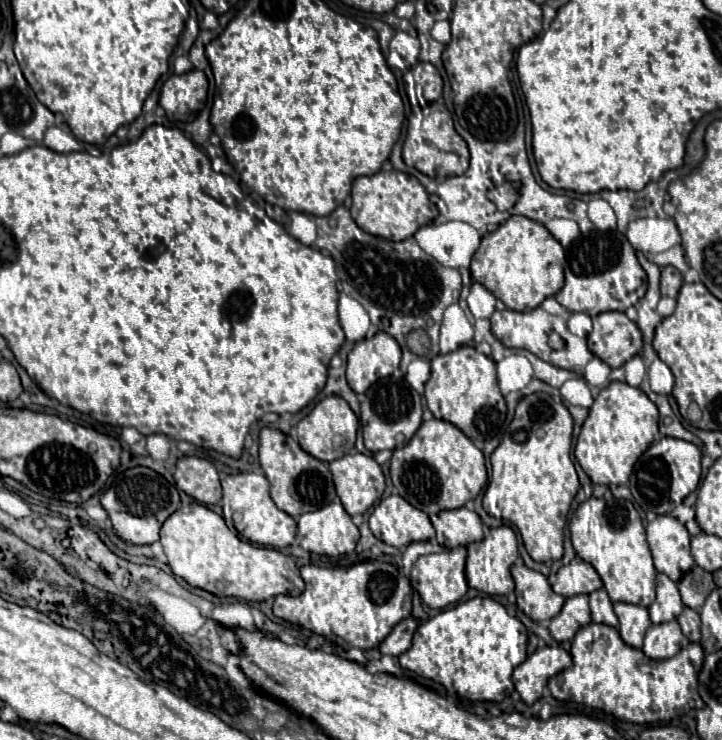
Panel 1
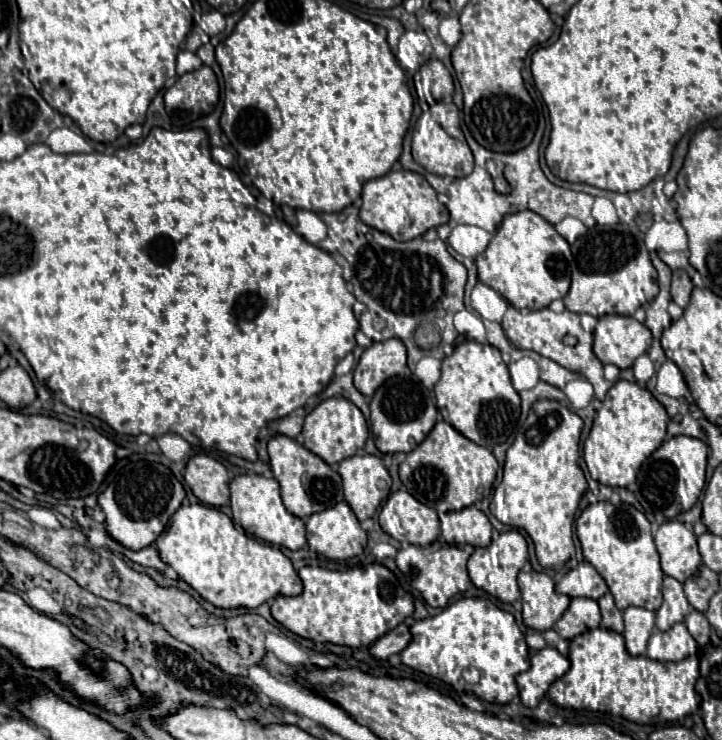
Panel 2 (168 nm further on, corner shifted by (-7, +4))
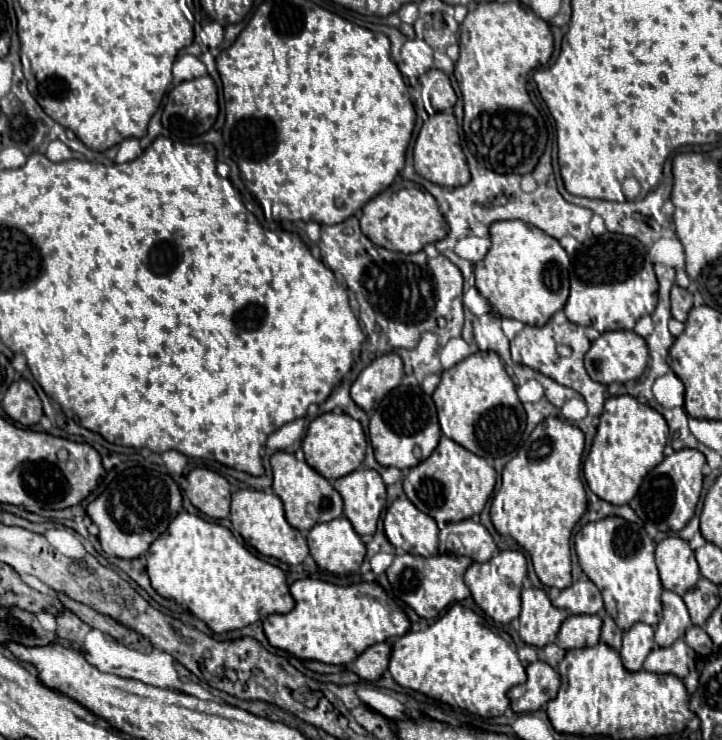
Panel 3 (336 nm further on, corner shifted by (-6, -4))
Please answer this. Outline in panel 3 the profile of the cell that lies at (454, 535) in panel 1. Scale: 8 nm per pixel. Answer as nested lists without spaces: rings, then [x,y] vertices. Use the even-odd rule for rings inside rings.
[[[460,520],[450,522],[440,530],[440,548],[444,550],[446,542],[447,552],[457,556],[470,556],[476,562],[486,562],[498,553],[498,548],[490,536],[490,532],[476,520]]]

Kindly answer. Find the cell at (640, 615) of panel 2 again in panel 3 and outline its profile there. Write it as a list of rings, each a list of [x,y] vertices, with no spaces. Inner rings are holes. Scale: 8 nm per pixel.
[[[636,622],[630,630],[624,632],[622,638],[622,648],[620,648],[620,658],[630,672],[642,670],[642,664],[648,656],[648,652],[654,648],[654,628]]]

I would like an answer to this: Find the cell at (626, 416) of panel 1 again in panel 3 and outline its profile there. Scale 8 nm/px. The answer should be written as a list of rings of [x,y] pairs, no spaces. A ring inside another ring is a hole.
[[[628,394],[608,398],[600,414],[600,424],[596,428],[592,448],[582,466],[590,490],[606,502],[618,506],[628,504],[636,494],[642,478],[662,462],[666,442],[668,426],[662,414]]]

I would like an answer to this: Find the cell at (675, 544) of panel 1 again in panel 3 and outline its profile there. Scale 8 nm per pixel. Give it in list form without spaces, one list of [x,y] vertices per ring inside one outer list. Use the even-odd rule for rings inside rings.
[[[666,536],[656,546],[656,564],[666,590],[684,596],[696,586],[700,570],[692,548],[680,536]]]

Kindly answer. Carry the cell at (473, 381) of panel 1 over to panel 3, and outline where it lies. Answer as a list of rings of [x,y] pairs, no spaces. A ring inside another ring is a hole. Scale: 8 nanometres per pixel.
[[[496,352],[470,354],[460,364],[444,370],[432,400],[438,410],[442,432],[466,450],[494,460],[518,448],[526,428],[526,414],[516,396],[514,382]]]

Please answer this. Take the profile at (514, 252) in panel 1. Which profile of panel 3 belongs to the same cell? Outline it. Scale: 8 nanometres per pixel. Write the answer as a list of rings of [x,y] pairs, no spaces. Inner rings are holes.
[[[522,220],[494,222],[490,226],[492,246],[484,260],[474,268],[476,288],[490,300],[492,308],[504,316],[530,326],[546,324],[556,310],[562,310],[568,298],[570,258],[556,238]]]

